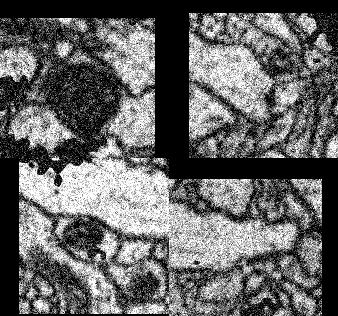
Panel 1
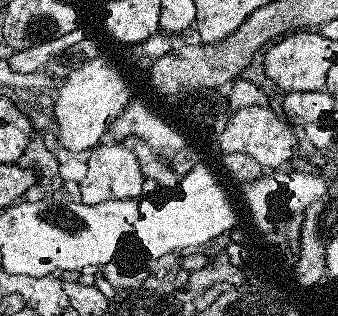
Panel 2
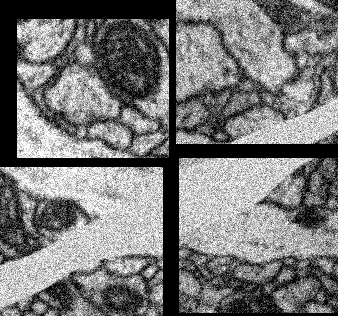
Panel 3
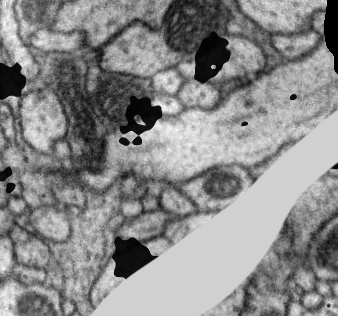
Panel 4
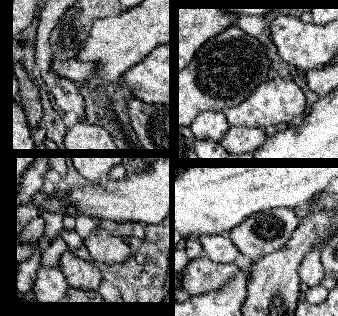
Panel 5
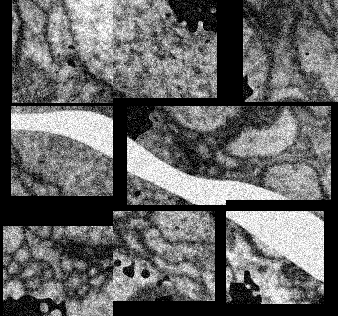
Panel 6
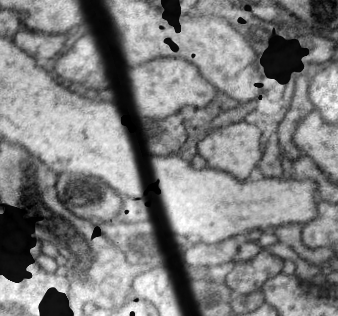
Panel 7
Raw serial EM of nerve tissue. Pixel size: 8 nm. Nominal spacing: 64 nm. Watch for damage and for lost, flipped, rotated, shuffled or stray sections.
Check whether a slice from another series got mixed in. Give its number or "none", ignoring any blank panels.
6

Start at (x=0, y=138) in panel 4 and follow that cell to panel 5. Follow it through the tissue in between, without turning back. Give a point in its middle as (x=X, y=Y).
(x=34, y=180)

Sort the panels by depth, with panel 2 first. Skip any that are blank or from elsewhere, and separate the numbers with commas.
2, 3, 7, 1, 5, 4

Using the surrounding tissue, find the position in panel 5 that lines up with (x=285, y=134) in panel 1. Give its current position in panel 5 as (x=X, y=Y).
(x=64, y=110)

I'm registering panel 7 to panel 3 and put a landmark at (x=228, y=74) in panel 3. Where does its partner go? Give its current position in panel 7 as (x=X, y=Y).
(x=208, y=99)

